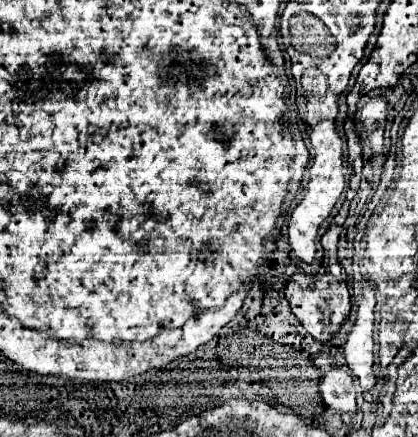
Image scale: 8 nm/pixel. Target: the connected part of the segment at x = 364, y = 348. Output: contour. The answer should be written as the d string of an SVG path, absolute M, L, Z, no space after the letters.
M359 300L357 302L357 318L347 334L345 342L345 358L351 372L357 376L363 390L373 388L375 374L373 374L373 302Z

